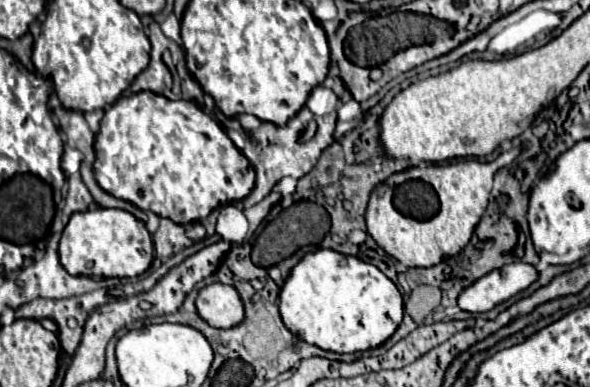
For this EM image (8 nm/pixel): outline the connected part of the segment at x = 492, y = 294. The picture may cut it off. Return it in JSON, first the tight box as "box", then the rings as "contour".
{"box":[458,262,538,312],"contour":[[[524,262],[506,264],[500,270],[494,270],[478,278],[478,282],[474,282],[472,286],[468,286],[458,296],[458,306],[468,312],[488,312],[496,304],[528,288],[538,278],[538,273],[538,269],[532,264]]]}

